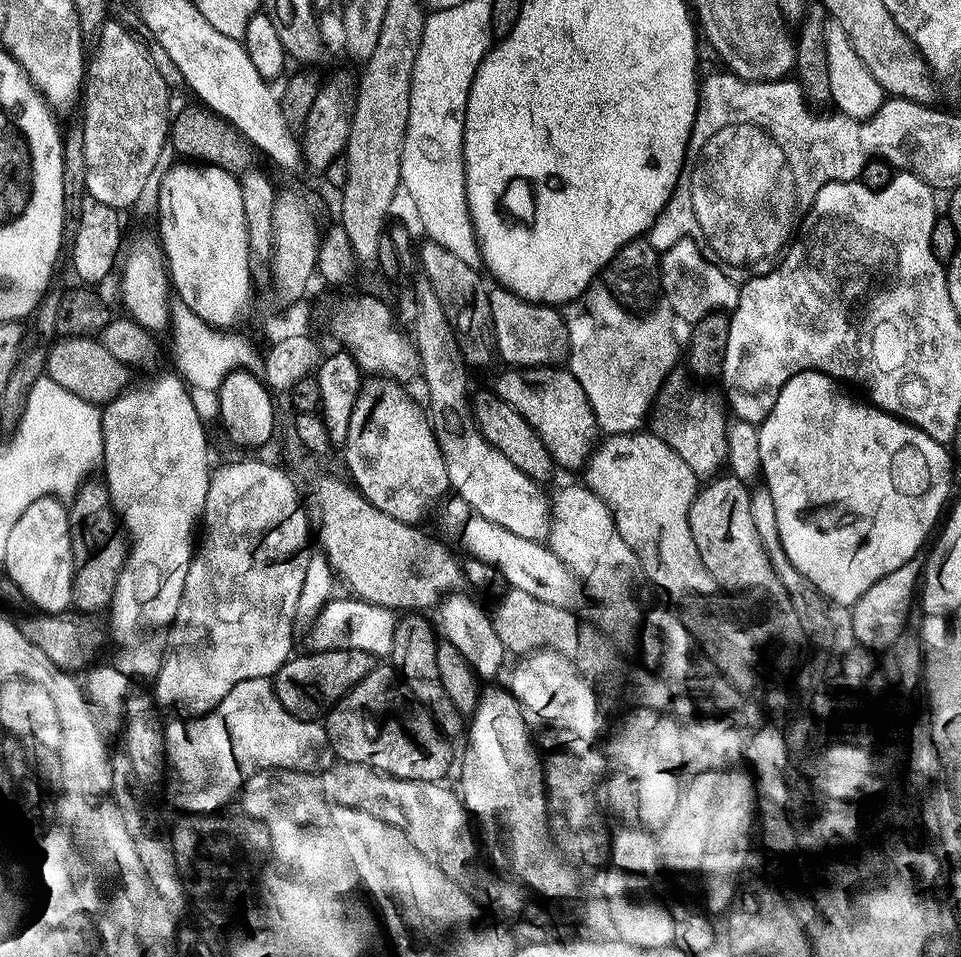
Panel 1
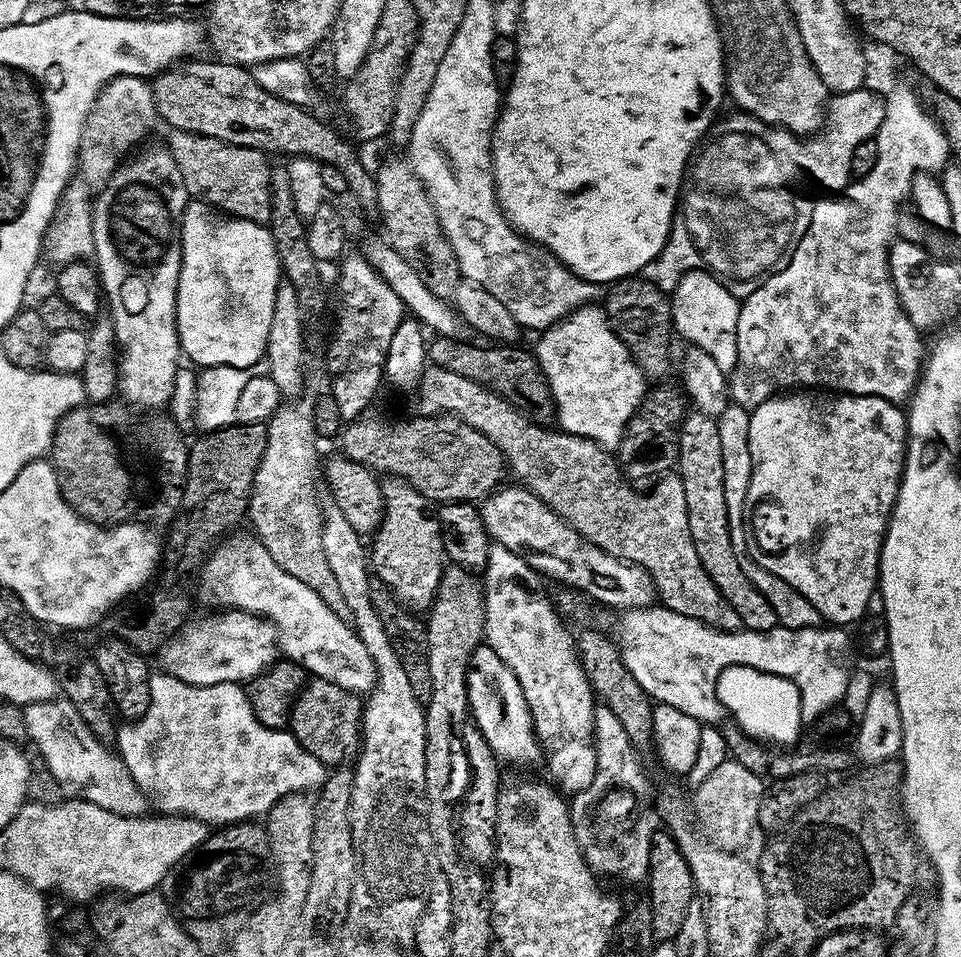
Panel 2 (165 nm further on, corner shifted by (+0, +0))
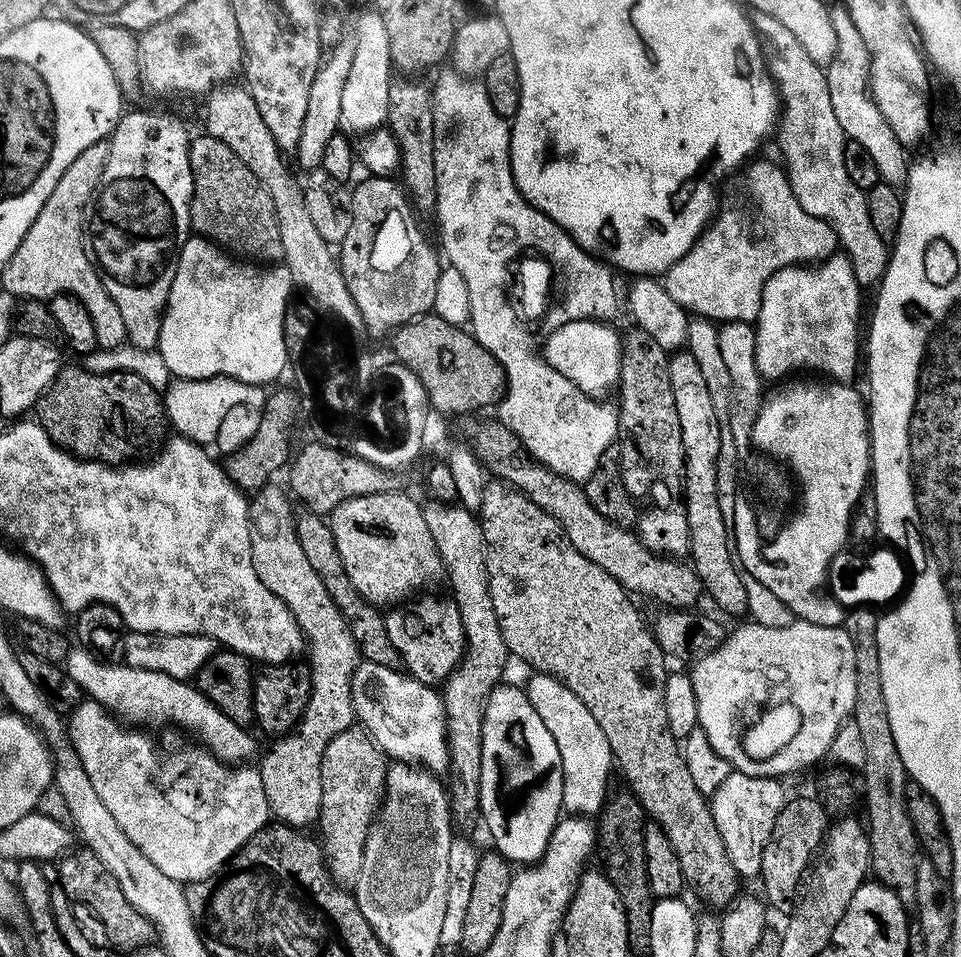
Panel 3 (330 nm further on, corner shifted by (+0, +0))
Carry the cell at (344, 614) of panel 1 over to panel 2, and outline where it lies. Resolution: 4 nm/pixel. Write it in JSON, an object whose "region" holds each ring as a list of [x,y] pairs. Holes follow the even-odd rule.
{"region":[[[227,609],[224,614],[206,618],[190,618],[161,648],[160,658],[163,671],[188,685],[218,685],[243,683],[261,675],[279,659],[279,641],[275,624],[264,617],[240,609]]]}

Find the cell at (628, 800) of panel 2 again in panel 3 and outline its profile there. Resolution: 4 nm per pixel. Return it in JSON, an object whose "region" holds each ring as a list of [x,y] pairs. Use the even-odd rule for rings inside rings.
{"region":[[[536,674],[526,691],[534,710],[546,722],[546,730],[554,734],[554,742],[558,742],[558,754],[562,758],[562,774],[564,775],[563,807],[569,813],[585,818],[592,818],[603,809],[609,799],[608,779],[614,773],[614,761],[610,742],[606,742],[606,734],[602,734],[602,726],[586,710],[582,698],[574,694],[566,685],[548,674]]]}

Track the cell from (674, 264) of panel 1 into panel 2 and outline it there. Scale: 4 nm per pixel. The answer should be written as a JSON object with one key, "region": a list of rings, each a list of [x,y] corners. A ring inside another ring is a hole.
{"region":[[[696,269],[680,277],[670,299],[673,331],[688,340],[689,345],[705,350],[725,374],[730,374],[737,364],[739,297],[733,295],[727,285],[711,272]]]}

